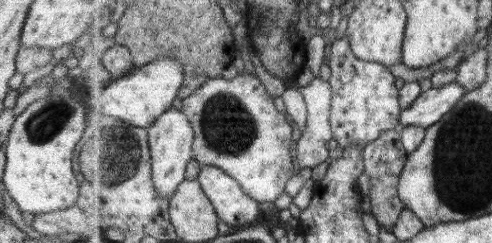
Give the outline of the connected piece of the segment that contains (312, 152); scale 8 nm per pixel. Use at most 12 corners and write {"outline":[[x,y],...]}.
{"outline":[[317,78],[301,91],[310,108],[298,163],[329,162],[335,88]]}

